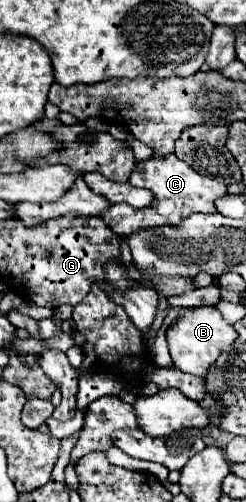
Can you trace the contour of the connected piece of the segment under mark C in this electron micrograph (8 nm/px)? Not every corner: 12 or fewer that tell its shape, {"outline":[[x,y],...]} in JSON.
{"outline":[[176,155],[146,159],[128,183],[150,189],[140,211],[112,205],[102,219],[120,237],[216,213],[222,181]]}

